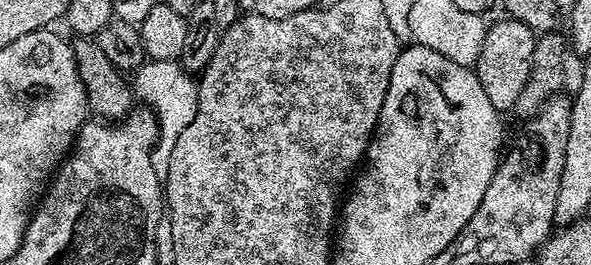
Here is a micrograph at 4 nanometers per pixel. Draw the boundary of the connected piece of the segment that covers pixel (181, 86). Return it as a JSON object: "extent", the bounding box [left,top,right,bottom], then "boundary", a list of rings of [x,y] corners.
{"extent":[131,60,198,180],"boundary":[[[147,60],[142,67],[135,70],[131,85],[138,101],[151,109],[158,122],[159,136],[151,149],[150,161],[153,164],[154,173],[161,180],[166,179],[169,159],[172,157],[177,138],[181,136],[181,131],[193,122],[197,112],[198,83],[190,73],[184,71],[178,61]]]}

